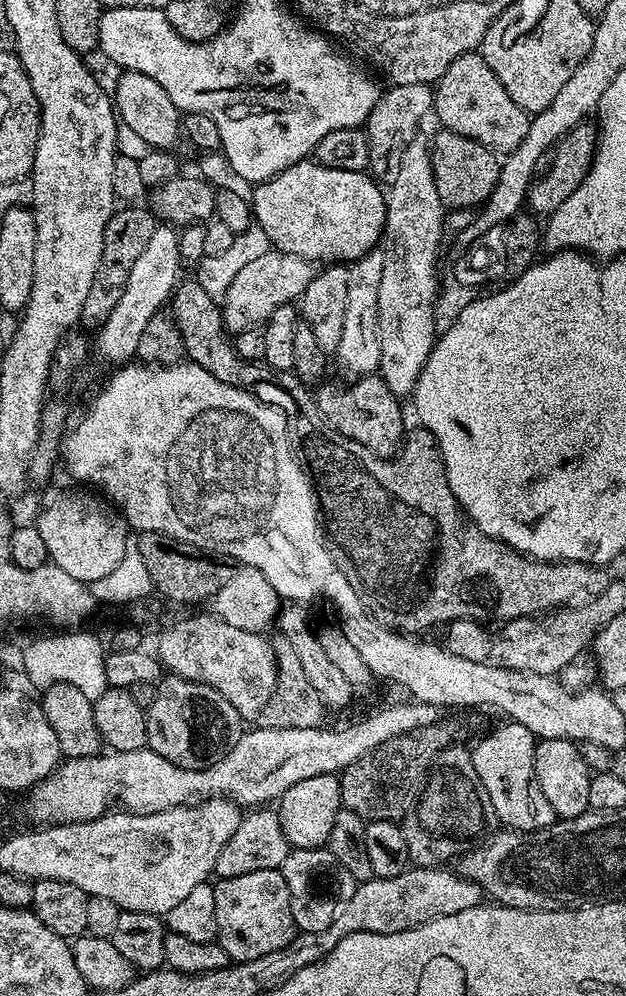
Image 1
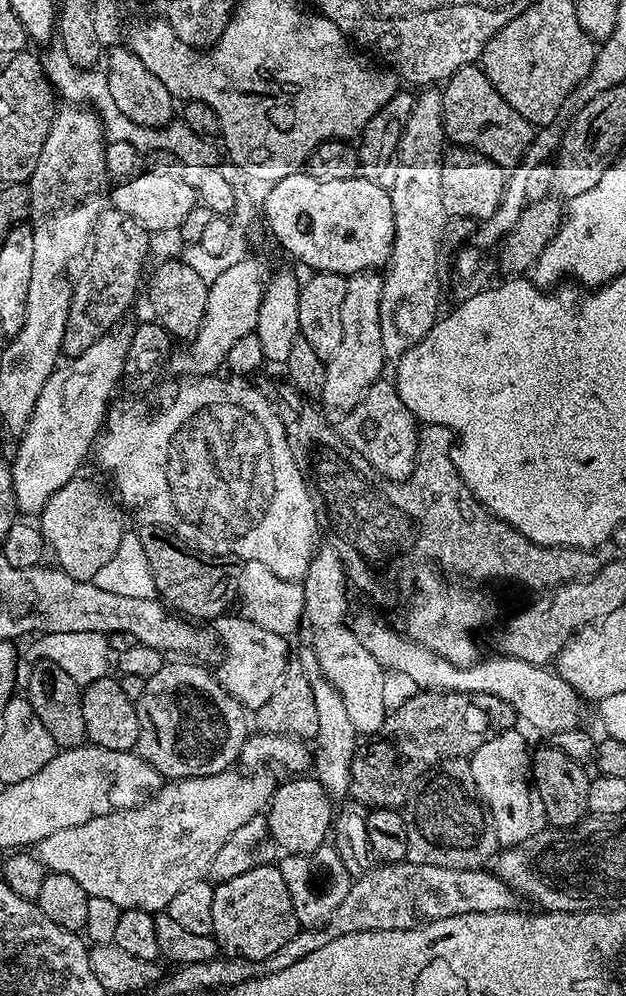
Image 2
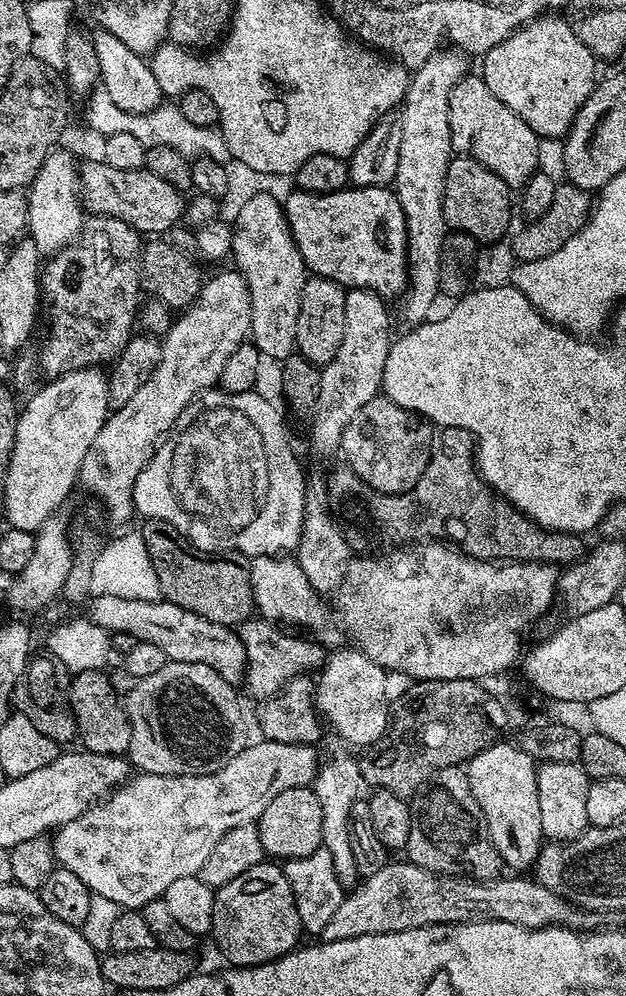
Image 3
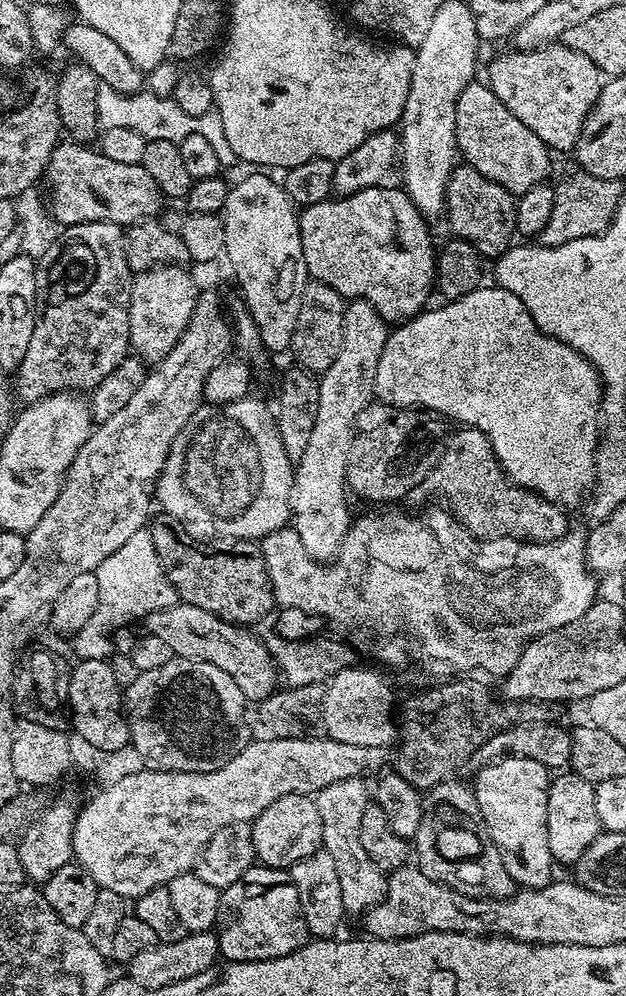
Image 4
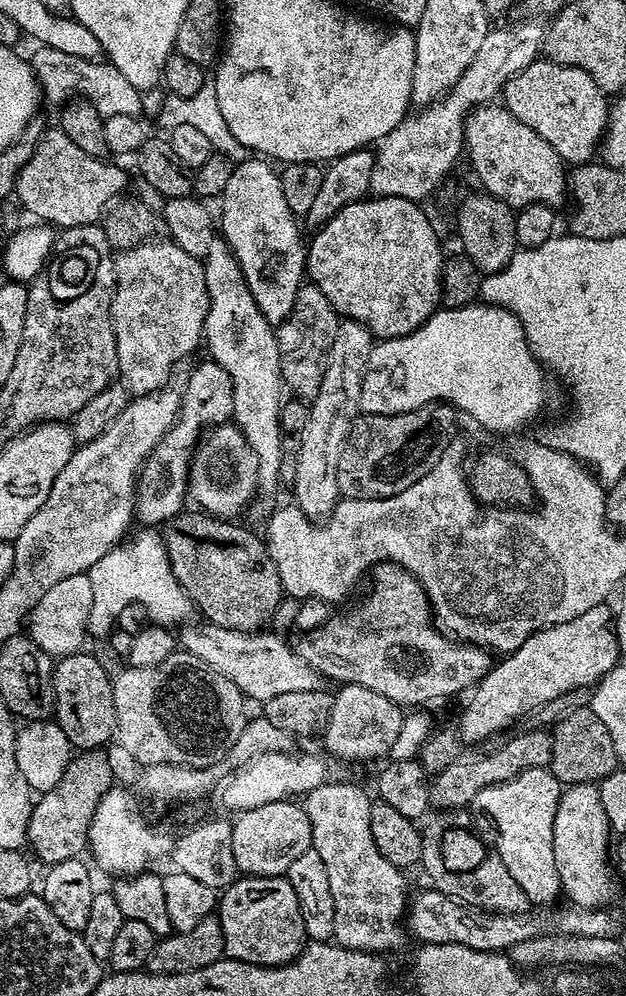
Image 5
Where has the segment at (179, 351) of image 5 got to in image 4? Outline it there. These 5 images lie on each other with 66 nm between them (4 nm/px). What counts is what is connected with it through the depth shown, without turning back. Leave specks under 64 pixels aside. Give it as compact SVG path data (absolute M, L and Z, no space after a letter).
M161 264L154 268L137 271L132 277L128 321L130 322L131 351L145 365L155 366L174 350L178 338L186 330L194 314L198 299L196 280L188 273L189 269L175 264Z

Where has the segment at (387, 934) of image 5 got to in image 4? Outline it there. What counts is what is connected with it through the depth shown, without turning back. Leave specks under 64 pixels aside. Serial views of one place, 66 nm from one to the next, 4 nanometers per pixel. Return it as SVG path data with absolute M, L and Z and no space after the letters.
M363 779L334 782L314 796L318 818L322 822L322 848L330 854L338 874L338 886L342 894L345 913L366 911L379 903L385 893L386 876L370 860L360 841L363 811L370 803L370 792L364 789Z

